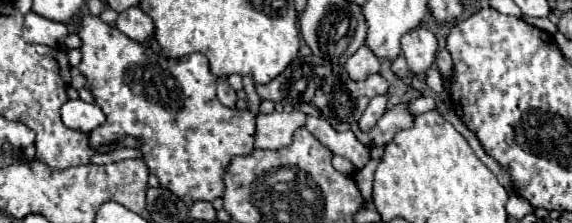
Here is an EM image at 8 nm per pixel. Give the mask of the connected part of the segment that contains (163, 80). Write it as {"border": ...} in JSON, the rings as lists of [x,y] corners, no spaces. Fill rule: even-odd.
{"border":[[[83,17],[79,27],[79,37],[83,41],[81,47],[81,63],[79,71],[85,75],[85,87],[93,93],[95,105],[99,105],[105,113],[105,123],[91,131],[91,145],[103,145],[117,141],[125,135],[135,135],[143,141],[143,161],[149,167],[149,173],[155,175],[161,187],[173,191],[187,205],[195,201],[213,201],[223,197],[223,175],[233,157],[251,155],[255,151],[253,135],[255,135],[255,115],[259,114],[261,99],[255,91],[255,83],[250,75],[243,77],[243,87],[249,95],[249,113],[239,109],[223,107],[215,95],[217,77],[209,71],[207,57],[203,53],[191,53],[181,59],[173,59],[173,71],[169,71],[169,61],[159,53],[151,53],[149,47],[129,39],[115,27],[105,25],[99,17]]]}

